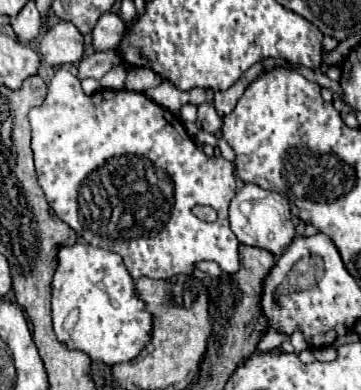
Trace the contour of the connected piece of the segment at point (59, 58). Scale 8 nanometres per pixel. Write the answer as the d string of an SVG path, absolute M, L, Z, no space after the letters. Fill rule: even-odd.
M61 20L59 24L47 30L47 34L41 40L39 52L43 56L43 64L51 68L59 68L63 64L75 64L83 58L85 52L83 34L75 24Z

